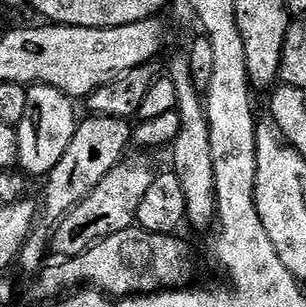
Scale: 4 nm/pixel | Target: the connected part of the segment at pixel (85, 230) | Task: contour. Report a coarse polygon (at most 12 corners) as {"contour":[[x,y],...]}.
{"contour":[[119,163],[56,224],[51,250],[81,255],[136,223],[154,171]]}

